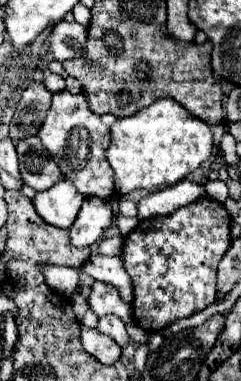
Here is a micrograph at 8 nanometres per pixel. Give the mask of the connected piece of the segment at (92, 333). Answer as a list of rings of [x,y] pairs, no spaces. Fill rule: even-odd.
[[[82,327],[80,339],[82,339],[84,349],[92,353],[92,357],[96,357],[104,365],[112,365],[122,353],[120,345],[116,345],[116,341],[112,341],[108,335],[102,335],[98,329]]]

